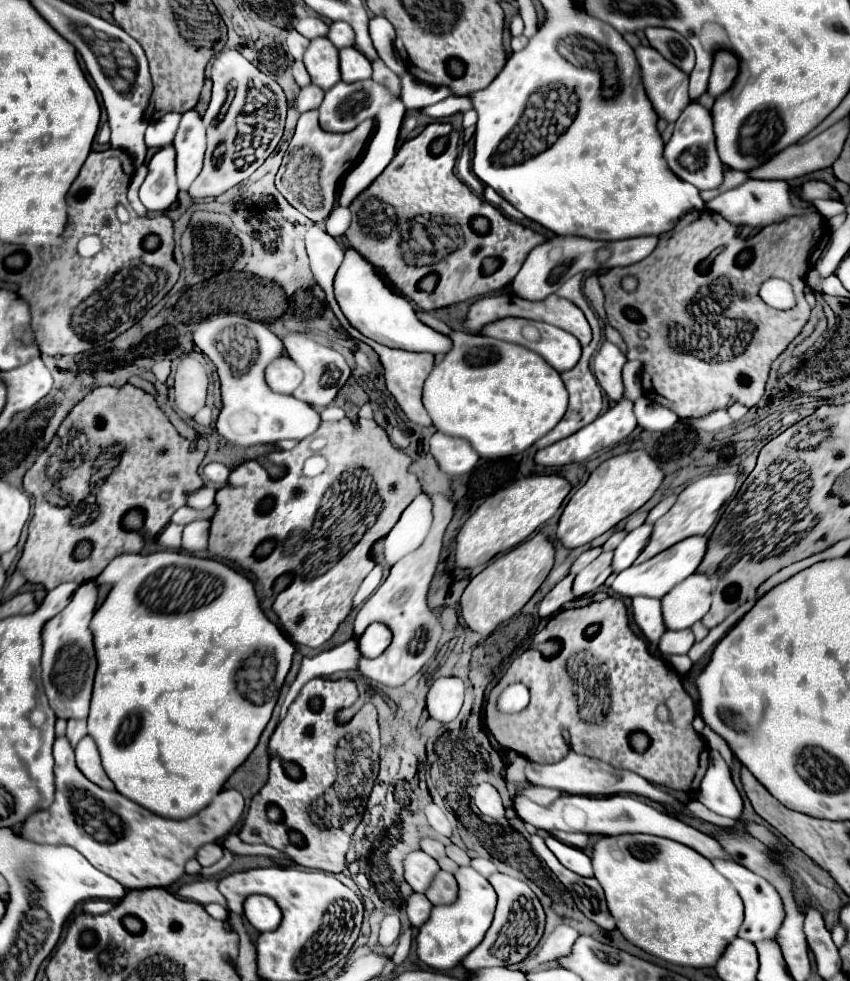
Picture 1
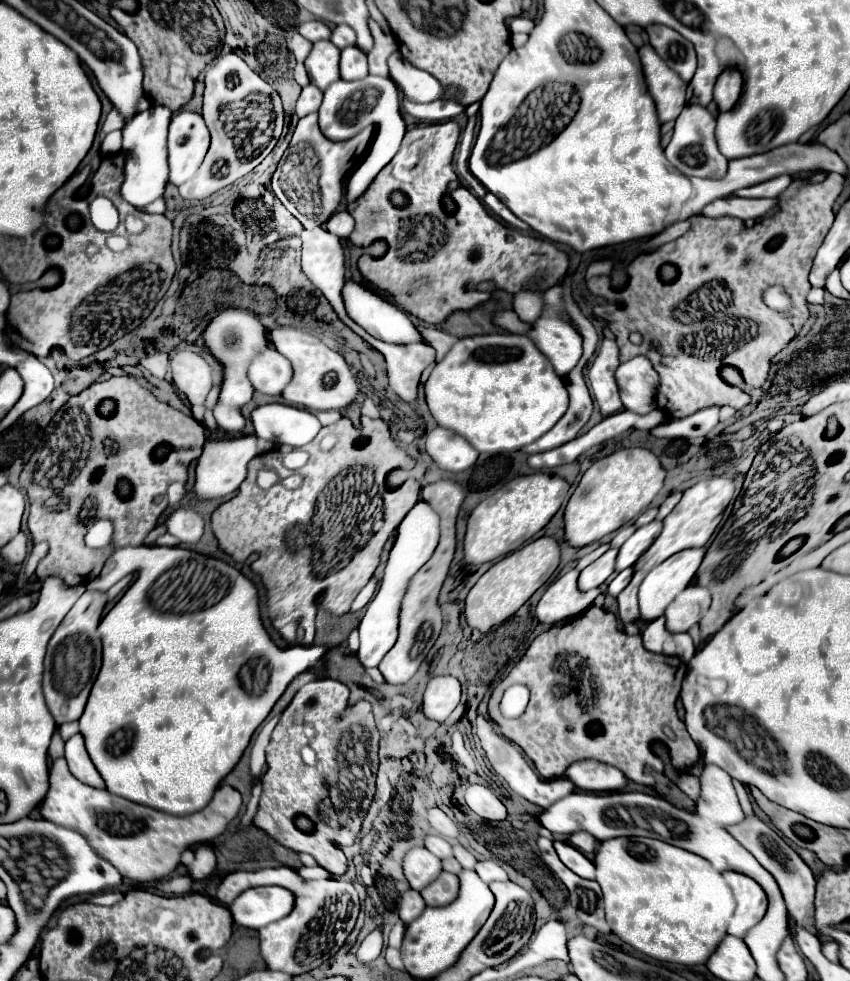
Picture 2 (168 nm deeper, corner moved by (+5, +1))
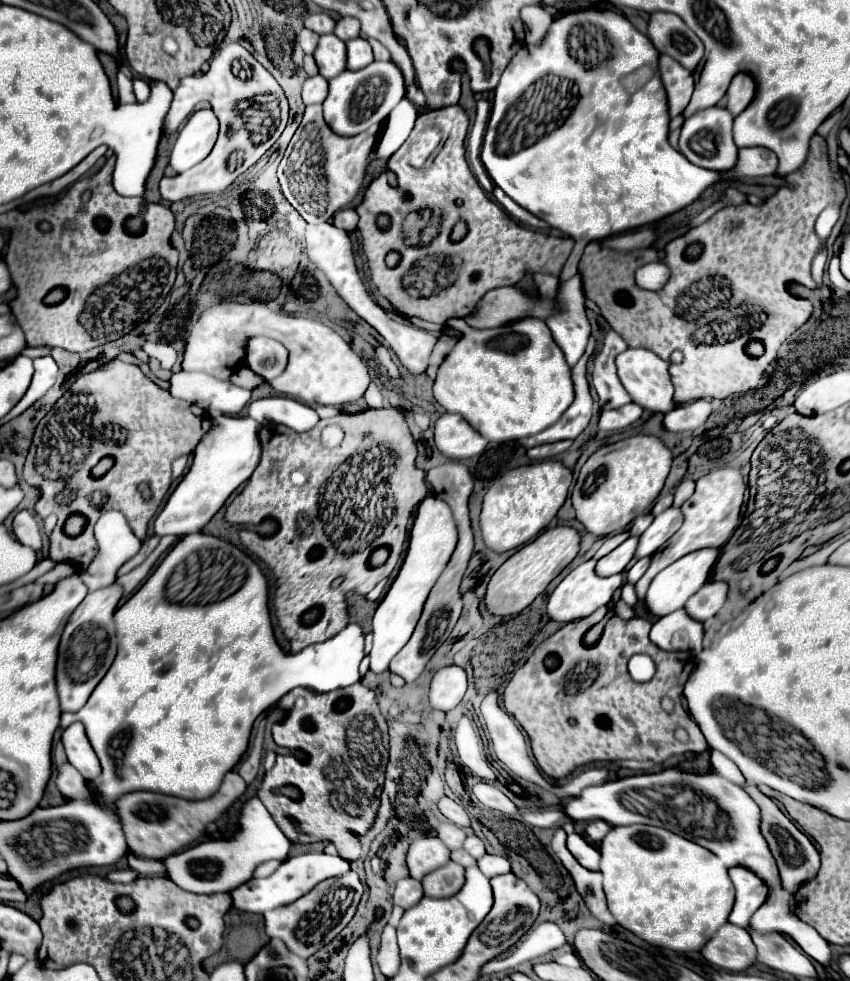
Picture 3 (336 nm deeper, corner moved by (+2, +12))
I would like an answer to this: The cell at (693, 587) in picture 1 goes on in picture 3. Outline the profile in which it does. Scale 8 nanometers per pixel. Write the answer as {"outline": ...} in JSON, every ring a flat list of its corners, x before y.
{"outline":[[711,581,701,589,701,593,695,593,695,597,691,597,691,601,687,601,685,609,697,621,707,621,707,619,715,617,717,611,725,605,727,593,729,593,727,583]]}

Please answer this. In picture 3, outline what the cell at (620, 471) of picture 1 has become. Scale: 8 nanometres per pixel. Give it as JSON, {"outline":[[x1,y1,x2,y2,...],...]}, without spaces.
{"outline":[[635,435,629,437,629,441,601,447,583,465,571,493,577,519,597,537,621,533,635,517,643,515,653,505,669,475,671,461,671,451,653,435]]}

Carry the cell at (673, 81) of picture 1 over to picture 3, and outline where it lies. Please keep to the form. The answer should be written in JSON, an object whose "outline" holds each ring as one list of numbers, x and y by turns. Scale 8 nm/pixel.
{"outline":[[663,57,659,59,659,69,661,69,661,79,669,97,669,113,671,117,677,117,685,111,685,107,691,101,691,93,695,87,691,71,683,69,675,59]]}

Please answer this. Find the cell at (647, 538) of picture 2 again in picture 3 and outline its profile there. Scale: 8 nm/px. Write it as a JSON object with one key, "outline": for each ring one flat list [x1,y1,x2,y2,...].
{"outline":[[673,505,667,511,663,511,661,515,657,515,655,521,651,523,651,527,641,535,635,559,651,557,653,553,657,553,679,531,681,523,683,523,681,507]]}

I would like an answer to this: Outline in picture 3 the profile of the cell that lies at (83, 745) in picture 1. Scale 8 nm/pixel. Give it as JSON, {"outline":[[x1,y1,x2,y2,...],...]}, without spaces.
{"outline":[[79,721,69,725,63,731,61,741,63,741,69,763,85,777,85,781,93,781,95,777,99,777,99,773,101,773,99,759,85,735,85,727]]}

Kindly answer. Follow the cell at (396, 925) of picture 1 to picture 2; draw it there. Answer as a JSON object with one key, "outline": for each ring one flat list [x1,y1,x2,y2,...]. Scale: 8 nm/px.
{"outline":[[378,926,374,932,370,932,364,938,364,942,360,944,356,956,358,956,360,962,368,964,368,962,376,960,380,956,380,952,382,952,382,926]]}

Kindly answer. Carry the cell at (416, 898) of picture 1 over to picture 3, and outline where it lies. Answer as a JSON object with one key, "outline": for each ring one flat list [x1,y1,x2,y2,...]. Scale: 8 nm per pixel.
{"outline":[[405,877,401,881,397,881,397,887,395,887,395,893,393,893,393,903,403,907,403,909,409,909,413,907,415,903,419,903,423,897,423,887,417,879,413,877]]}

